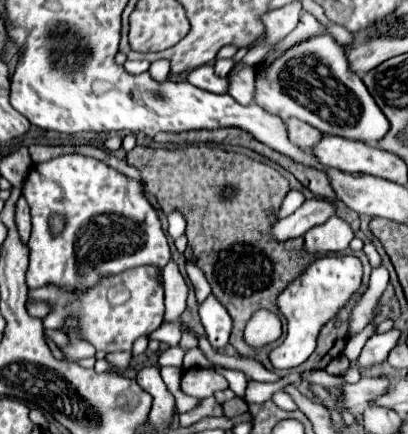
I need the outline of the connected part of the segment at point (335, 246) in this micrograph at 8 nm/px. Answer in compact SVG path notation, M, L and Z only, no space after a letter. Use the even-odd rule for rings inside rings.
M332 216L324 224L318 224L304 234L304 252L308 254L342 252L348 248L352 238L354 238L352 228L344 220Z

